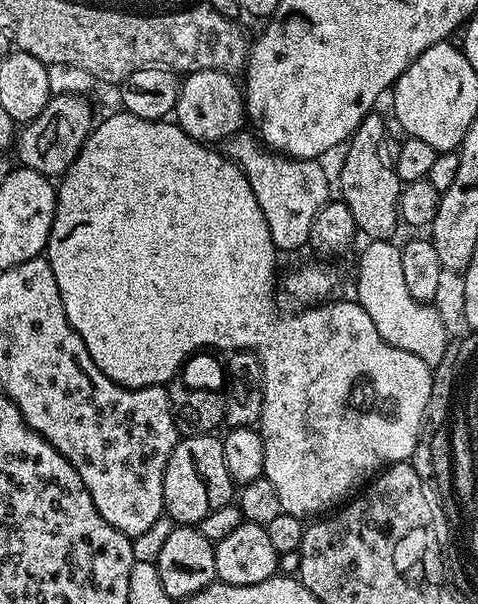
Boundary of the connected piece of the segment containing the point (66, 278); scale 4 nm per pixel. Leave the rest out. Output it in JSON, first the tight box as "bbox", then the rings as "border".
{"bbox":[44,110,432,518],"border":[[[125,110],[117,111],[107,120],[99,119],[95,123],[80,154],[76,154],[72,166],[60,177],[60,183],[56,188],[54,221],[44,253],[52,266],[52,274],[56,274],[56,286],[60,286],[60,302],[64,302],[64,314],[76,330],[76,334],[80,334],[84,346],[88,346],[92,362],[96,362],[96,366],[100,366],[104,375],[112,378],[112,382],[120,386],[153,388],[169,385],[177,377],[182,365],[199,350],[226,348],[225,350],[255,352],[262,363],[264,390],[264,410],[260,421],[264,442],[264,474],[268,482],[276,486],[283,512],[293,516],[314,518],[319,514],[329,513],[337,509],[347,498],[353,497],[354,488],[361,489],[383,468],[409,461],[418,445],[422,421],[426,418],[426,407],[432,399],[432,369],[420,358],[416,358],[416,354],[408,354],[408,350],[400,350],[384,342],[384,338],[380,338],[379,332],[376,331],[372,318],[368,318],[365,310],[353,299],[334,298],[329,302],[303,307],[303,312],[281,316],[278,313],[278,304],[274,301],[274,283],[277,280],[279,283],[280,280],[280,252],[274,246],[268,222],[264,218],[264,210],[260,210],[260,202],[256,202],[256,194],[252,194],[252,186],[242,169],[221,151],[184,134],[184,130],[176,122],[166,118],[145,120]]]}

